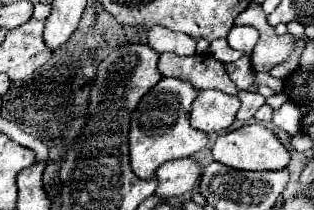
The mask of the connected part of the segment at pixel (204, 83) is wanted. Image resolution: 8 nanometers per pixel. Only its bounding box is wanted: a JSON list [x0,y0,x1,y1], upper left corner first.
[159,53,237,95]

